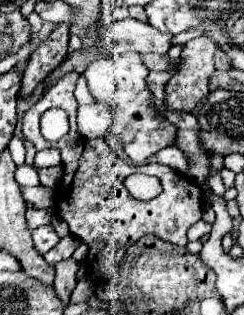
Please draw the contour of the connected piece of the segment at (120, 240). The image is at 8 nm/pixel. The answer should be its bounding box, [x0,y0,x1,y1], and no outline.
[23,72,203,276]

